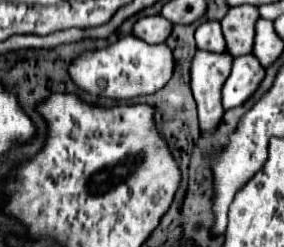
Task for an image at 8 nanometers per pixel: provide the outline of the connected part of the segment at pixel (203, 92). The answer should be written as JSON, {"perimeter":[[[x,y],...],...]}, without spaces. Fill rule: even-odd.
{"perimeter":[[[196,50],[190,64],[190,88],[198,104],[200,128],[212,132],[222,120],[220,88],[232,70],[232,56],[228,52]]]}

